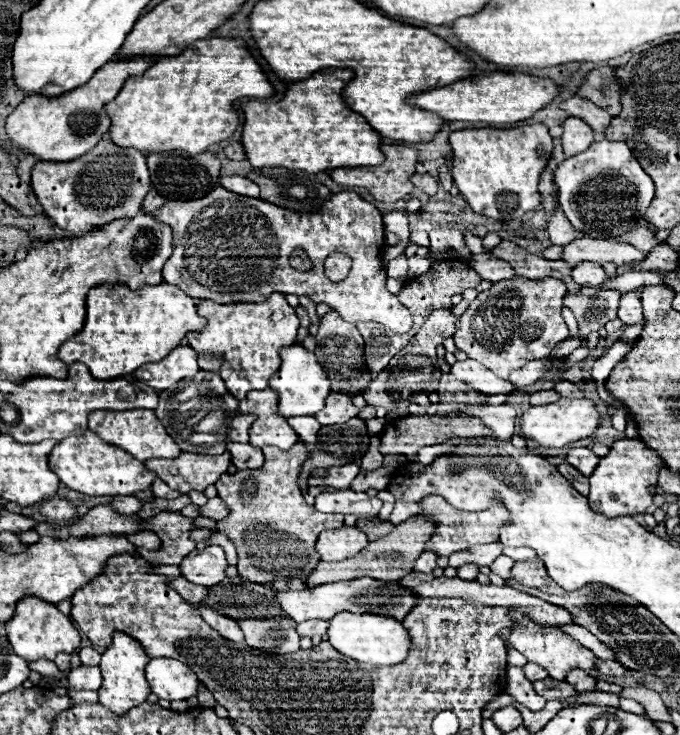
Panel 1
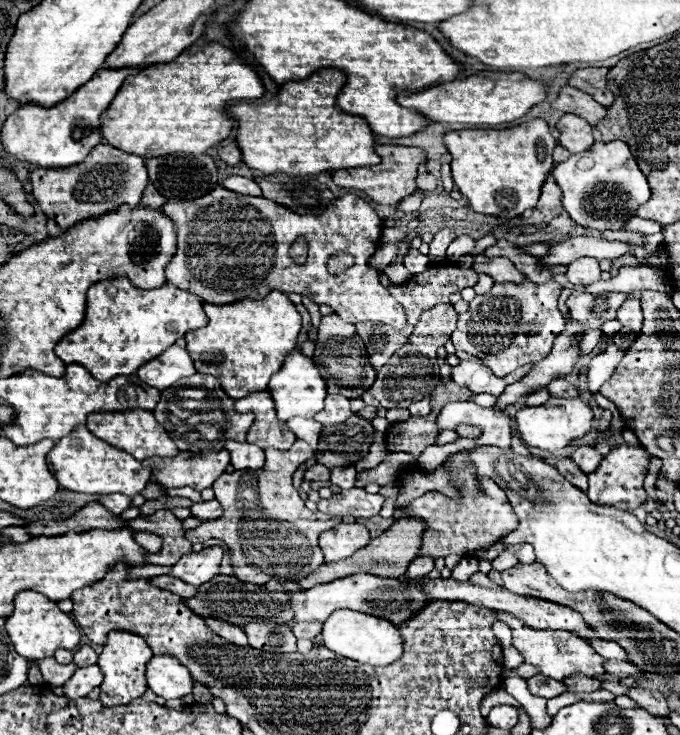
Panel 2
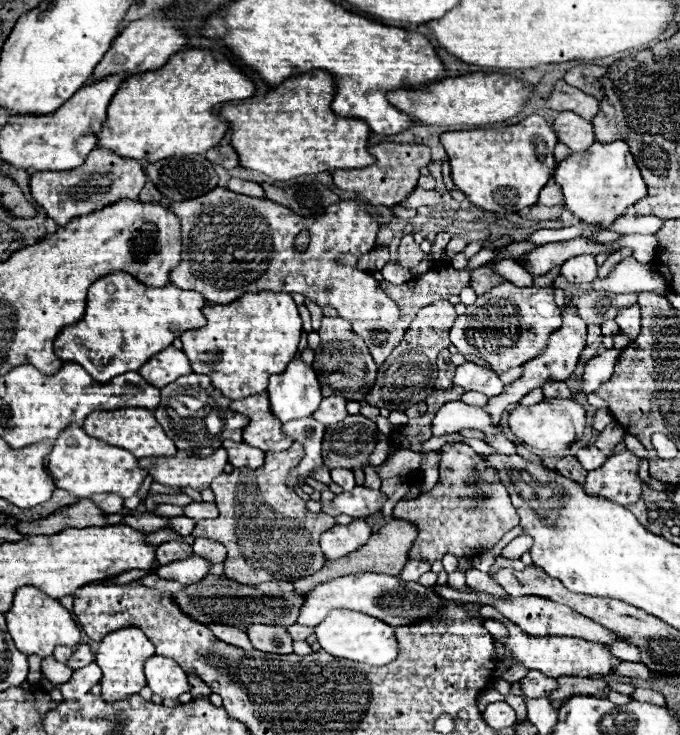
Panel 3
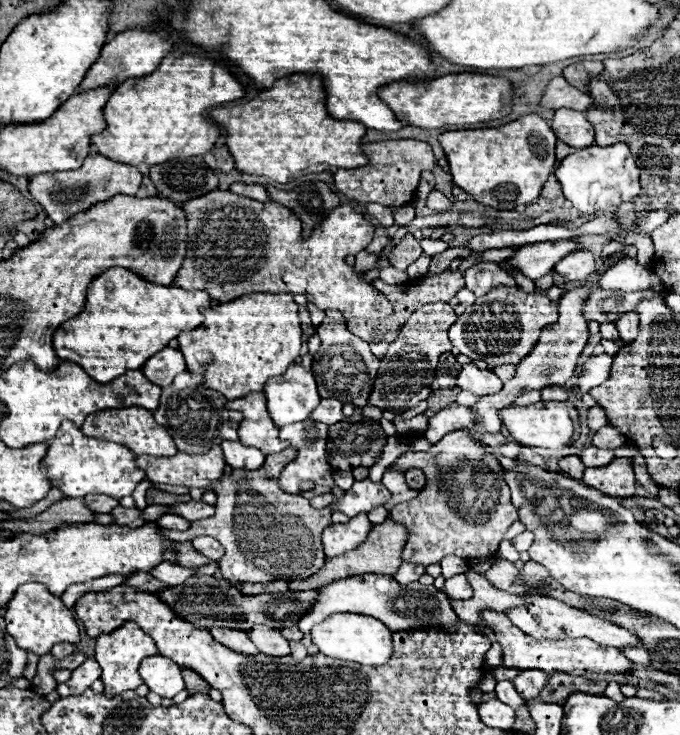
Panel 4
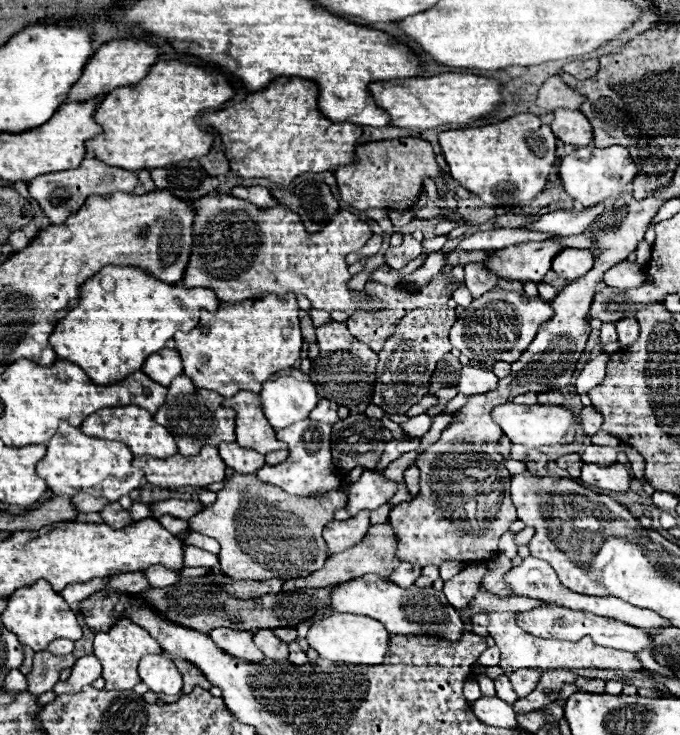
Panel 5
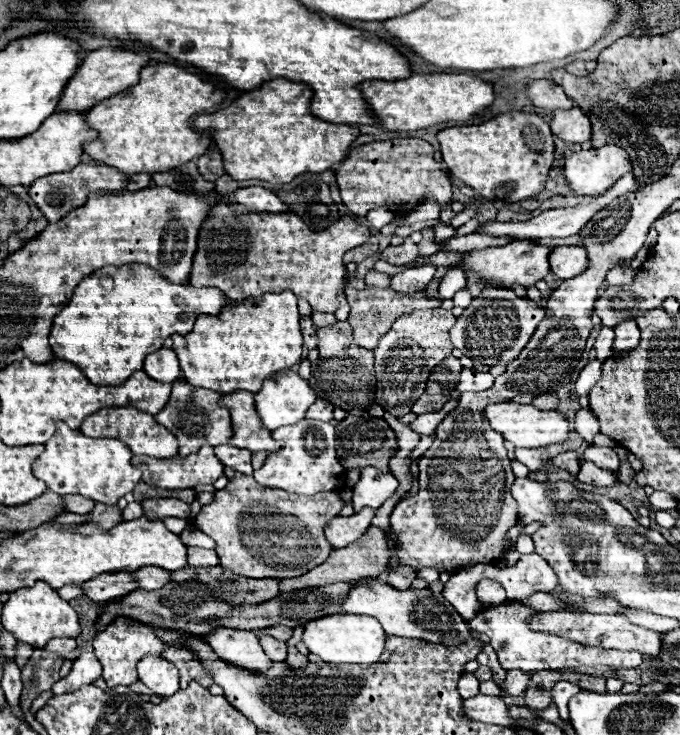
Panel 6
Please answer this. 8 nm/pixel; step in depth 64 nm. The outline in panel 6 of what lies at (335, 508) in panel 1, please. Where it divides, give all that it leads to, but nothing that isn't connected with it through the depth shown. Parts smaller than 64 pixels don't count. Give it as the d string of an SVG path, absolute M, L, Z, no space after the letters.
M368 466L362 470L360 482L354 486L352 504L354 510L362 510L364 506L380 508L384 500L388 500L398 488L398 480L390 472L376 470L374 466Z

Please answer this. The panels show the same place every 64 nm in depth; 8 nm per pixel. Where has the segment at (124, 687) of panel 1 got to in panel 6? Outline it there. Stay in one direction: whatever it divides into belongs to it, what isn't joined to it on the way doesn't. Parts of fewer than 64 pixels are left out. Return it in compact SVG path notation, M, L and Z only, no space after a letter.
M114 618L102 632L96 634L94 638L94 652L96 658L102 662L104 666L104 680L110 688L114 686L130 686L132 682L138 680L136 674L136 664L140 662L140 658L144 658L146 654L162 654L164 652L164 642L156 636L154 628L132 620L132 618Z

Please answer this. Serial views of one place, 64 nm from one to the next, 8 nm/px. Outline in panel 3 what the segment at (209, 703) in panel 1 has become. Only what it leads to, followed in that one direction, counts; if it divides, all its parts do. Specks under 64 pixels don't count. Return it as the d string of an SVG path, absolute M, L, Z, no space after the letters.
M188 674L188 682L190 682L190 694L192 694L194 698L198 698L198 696L208 698L208 696L212 694L212 690L210 690L200 678L196 678L194 674Z

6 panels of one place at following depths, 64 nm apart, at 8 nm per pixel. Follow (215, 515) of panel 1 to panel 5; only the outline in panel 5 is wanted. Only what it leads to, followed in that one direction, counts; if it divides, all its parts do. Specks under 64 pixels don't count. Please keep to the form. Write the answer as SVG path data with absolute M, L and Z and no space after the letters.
M160 500L160 502L150 502L148 508L152 510L152 518L160 518L164 514L170 514L174 518L182 518L188 520L194 514L198 514L200 510L204 510L204 506L200 502L184 502L184 500Z

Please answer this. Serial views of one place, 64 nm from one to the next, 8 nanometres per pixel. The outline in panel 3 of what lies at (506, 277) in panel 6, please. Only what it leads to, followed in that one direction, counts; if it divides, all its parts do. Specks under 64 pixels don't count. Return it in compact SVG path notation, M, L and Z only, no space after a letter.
M584 236L568 240L568 242L552 242L548 246L536 246L534 250L524 254L524 270L532 274L532 278L550 272L572 256L580 254L602 254L610 248L610 244L594 244Z

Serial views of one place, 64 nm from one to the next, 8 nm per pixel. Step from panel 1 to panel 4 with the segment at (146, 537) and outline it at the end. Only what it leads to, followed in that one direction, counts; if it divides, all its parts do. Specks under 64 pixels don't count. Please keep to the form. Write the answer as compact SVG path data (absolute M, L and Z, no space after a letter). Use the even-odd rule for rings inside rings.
M288 448L282 450L280 454L268 454L266 462L260 470L234 470L230 476L222 476L216 484L214 484L214 492L218 496L218 502L214 504L214 514L208 520L192 520L190 528L186 532L168 532L162 530L168 538L172 538L174 542L186 542L192 540L194 536L212 536L216 538L222 546L224 546L224 556L218 560L220 564L220 572L226 580L232 582L272 582L272 580L302 580L308 578L310 574L316 574L322 566L324 566L324 548L322 548L322 530L326 526L332 524L330 516L332 510L330 506L321 510L314 508L310 504L310 500L302 498L300 494L286 494L272 478L276 478L280 474L280 470L292 462L296 458L296 450ZM304 538L304 550L274 550L274 546L286 546L288 540L302 540ZM254 550L268 550L268 554L254 554Z

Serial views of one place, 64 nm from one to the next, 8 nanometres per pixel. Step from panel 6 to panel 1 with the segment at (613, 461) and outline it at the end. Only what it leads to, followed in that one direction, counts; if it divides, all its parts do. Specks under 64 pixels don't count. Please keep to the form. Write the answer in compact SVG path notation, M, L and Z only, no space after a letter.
M572 448L566 456L566 462L572 464L584 476L590 476L594 472L594 468L598 466L600 456L596 456L590 448Z

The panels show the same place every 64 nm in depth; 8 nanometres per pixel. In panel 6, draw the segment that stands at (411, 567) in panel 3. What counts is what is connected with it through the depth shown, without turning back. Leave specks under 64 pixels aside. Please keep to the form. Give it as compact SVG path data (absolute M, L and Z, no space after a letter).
M398 566L388 572L386 582L396 590L408 590L414 578L416 578L416 570L410 570L410 566Z

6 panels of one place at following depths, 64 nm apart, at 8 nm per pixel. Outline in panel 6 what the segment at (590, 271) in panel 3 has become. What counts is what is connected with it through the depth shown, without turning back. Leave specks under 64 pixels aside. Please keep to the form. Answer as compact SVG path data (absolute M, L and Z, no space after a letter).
M556 246L552 248L548 262L550 270L562 280L574 278L588 268L588 256L582 246Z

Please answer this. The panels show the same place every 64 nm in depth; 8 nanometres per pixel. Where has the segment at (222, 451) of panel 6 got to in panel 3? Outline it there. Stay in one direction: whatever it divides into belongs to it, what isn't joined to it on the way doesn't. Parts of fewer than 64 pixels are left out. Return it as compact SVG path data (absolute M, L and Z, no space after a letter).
M224 440L222 446L228 452L228 462L234 468L260 468L264 464L264 452L256 450L244 442L232 442L232 440Z

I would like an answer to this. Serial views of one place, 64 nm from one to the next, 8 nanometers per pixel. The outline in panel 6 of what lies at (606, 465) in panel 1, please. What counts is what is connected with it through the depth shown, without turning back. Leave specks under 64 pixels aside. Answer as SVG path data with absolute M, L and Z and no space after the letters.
M582 462L580 464L580 472L576 476L580 482L584 484L592 484L592 486L614 486L618 484L618 474L612 474L608 470L602 470L598 466L594 466L592 462Z

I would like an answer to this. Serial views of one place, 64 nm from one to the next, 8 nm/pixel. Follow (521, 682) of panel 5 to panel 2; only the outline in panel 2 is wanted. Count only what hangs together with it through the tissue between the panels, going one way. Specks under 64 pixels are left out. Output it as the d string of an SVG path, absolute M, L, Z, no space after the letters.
M542 674L528 678L526 684L528 684L530 694L542 696L542 698L554 698L554 696L560 696L560 694L566 692L566 686L562 682L556 682L552 678L544 678Z

